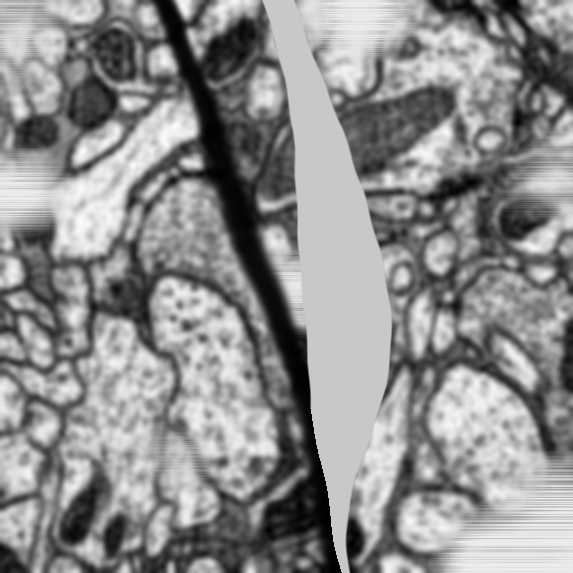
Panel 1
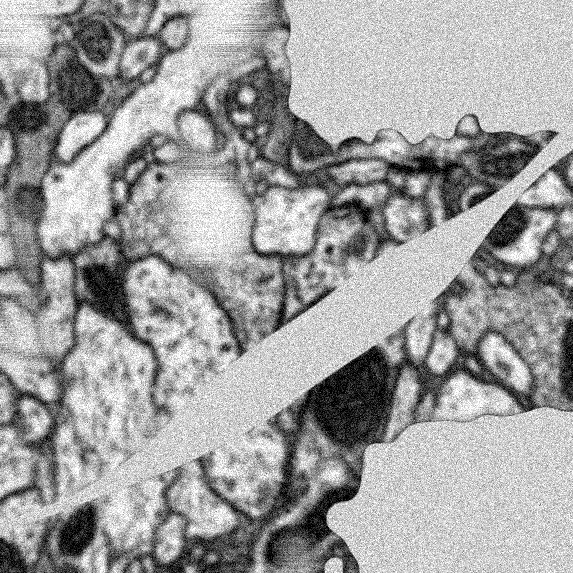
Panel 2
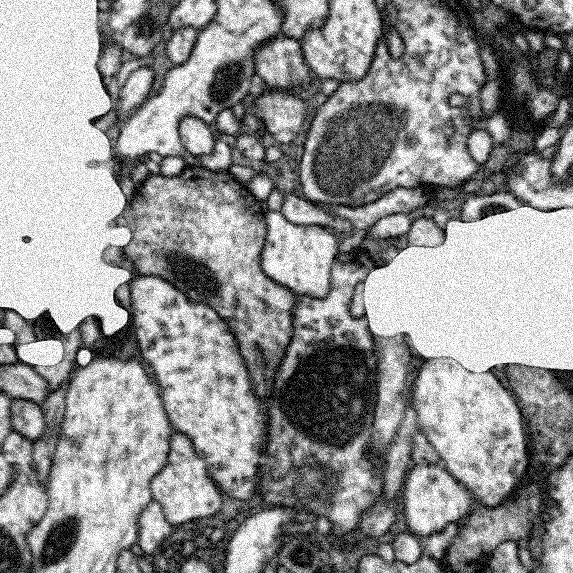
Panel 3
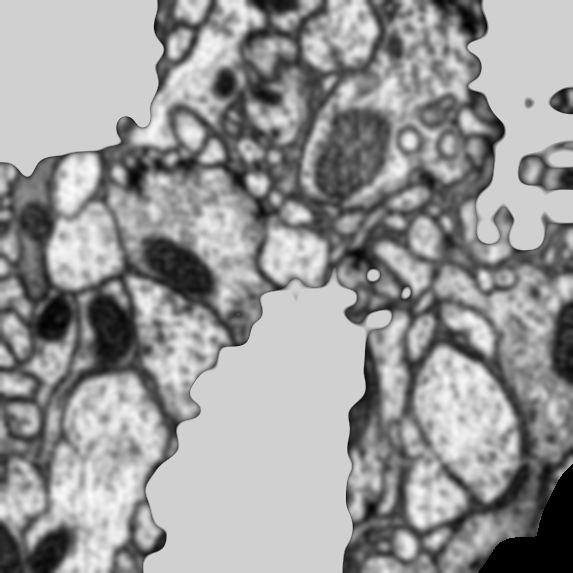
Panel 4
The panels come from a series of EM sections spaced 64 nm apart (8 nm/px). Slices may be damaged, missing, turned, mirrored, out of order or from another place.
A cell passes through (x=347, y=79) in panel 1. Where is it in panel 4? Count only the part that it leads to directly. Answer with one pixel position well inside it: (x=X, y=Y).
(x=341, y=40)

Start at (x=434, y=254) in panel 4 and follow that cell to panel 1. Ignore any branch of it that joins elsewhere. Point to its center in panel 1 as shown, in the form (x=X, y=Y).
(x=439, y=255)

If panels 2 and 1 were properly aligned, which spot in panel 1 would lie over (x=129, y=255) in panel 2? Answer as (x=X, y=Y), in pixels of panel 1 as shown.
(x=147, y=270)

